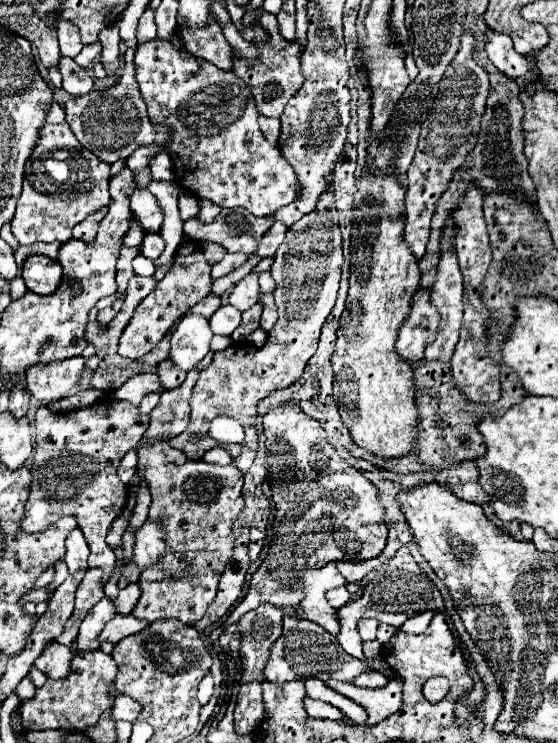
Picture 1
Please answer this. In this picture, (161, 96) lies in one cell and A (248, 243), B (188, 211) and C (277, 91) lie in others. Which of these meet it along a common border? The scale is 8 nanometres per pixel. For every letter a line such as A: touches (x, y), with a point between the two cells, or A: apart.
A: touches (248, 210)
B: touches (191, 195)
C: touches (249, 90)

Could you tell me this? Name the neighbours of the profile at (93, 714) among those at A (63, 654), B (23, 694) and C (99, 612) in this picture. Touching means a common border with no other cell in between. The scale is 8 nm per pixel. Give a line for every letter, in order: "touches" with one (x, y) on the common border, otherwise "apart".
A: touches (66, 676)
B: touches (27, 700)
C: touches (87, 652)

